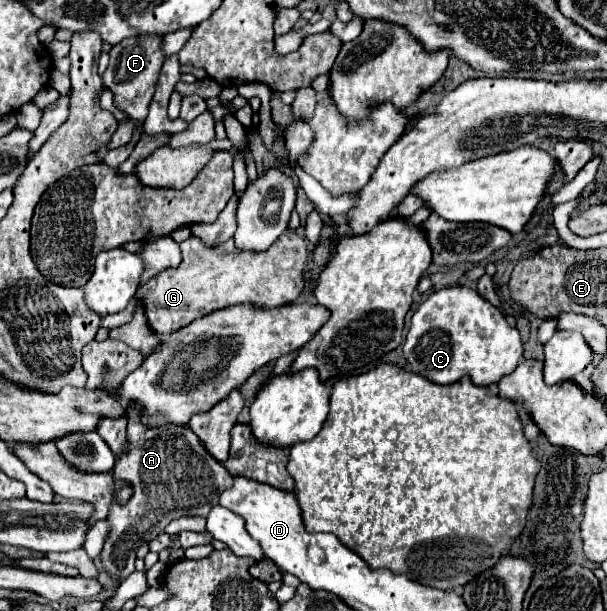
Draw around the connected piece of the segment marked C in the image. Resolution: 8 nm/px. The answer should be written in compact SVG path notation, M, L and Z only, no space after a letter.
M466 286L432 292L414 312L404 342L404 358L410 370L434 384L454 384L462 376L470 376L476 386L496 384L514 372L522 360L522 352L524 346L518 330L510 326L498 308Z

